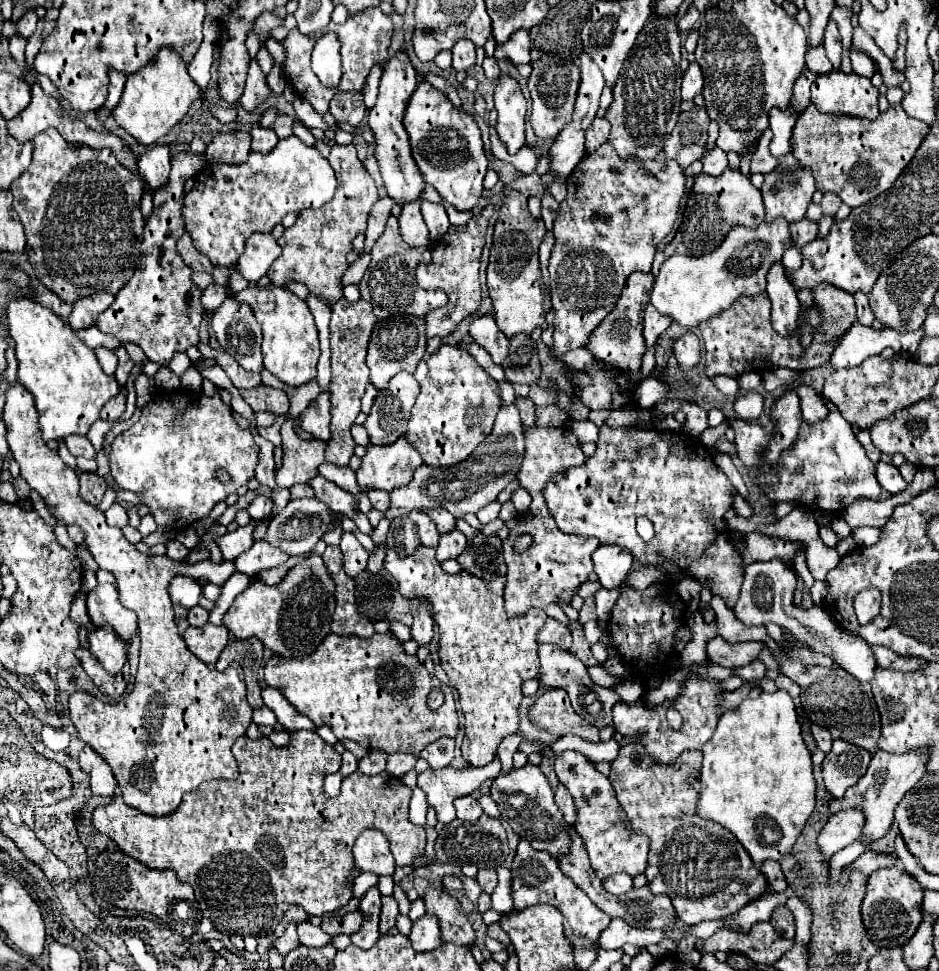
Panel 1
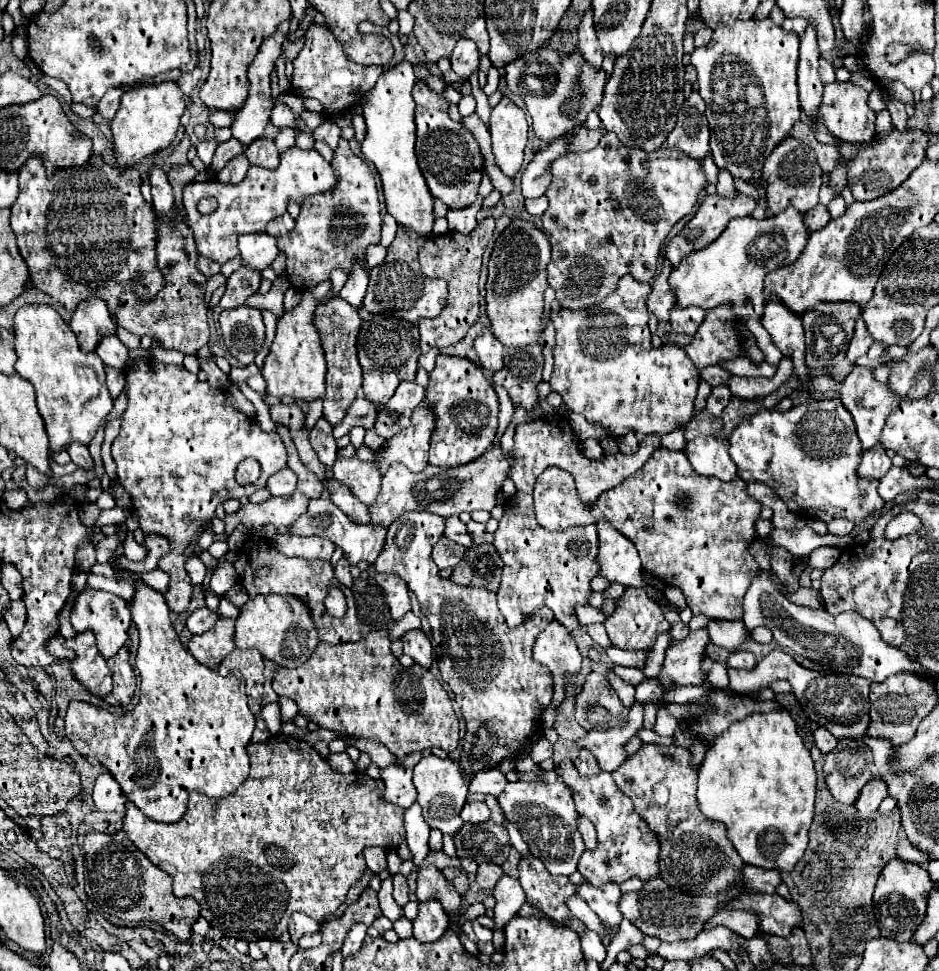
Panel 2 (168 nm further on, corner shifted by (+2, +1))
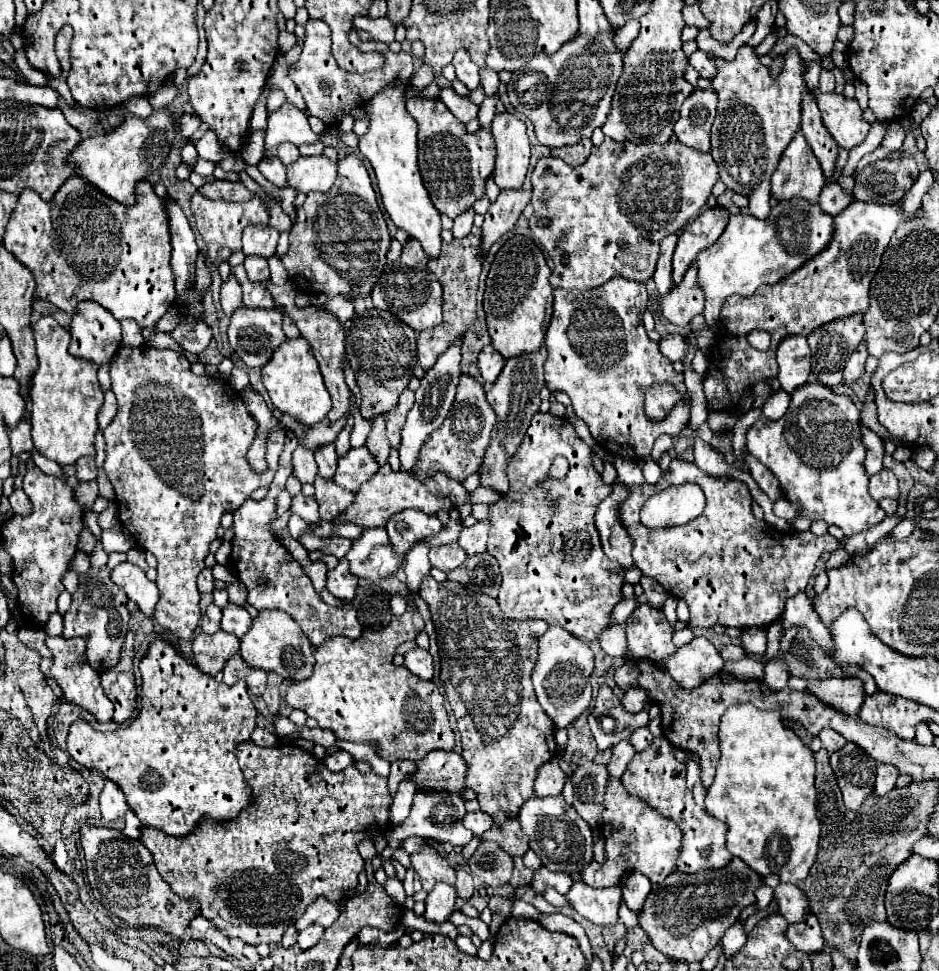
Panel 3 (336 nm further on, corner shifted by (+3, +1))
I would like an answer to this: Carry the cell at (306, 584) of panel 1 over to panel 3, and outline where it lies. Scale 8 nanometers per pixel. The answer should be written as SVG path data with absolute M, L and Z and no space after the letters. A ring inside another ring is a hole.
M274 609L258 611L258 617L252 619L250 631L240 639L240 655L250 667L274 671L290 681L302 681L308 675L312 675L312 665L314 665L312 653L314 647L306 639L306 635L302 635L298 623L294 623L294 619L290 619L290 615L286 615L284 611L274 611Z

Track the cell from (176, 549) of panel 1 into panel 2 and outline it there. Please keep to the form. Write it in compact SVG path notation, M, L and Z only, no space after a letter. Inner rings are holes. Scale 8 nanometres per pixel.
M191 559L191 563L187 563L187 573L191 575L191 581L197 587L197 585L203 583L207 569L205 569L205 565L203 565L201 559Z

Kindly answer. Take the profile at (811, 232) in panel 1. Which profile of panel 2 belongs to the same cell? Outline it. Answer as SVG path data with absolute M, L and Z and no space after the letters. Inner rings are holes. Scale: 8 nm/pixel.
M817 205L817 207L813 207L811 211L807 211L805 213L805 223L809 225L809 229L811 231L817 231L817 229L821 229L821 227L825 227L827 223L829 223L829 219L831 219L831 215L829 215L829 209L825 207L825 205Z

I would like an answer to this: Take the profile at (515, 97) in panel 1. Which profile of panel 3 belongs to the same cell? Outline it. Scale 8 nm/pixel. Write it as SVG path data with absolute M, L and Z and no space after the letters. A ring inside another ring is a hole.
M508 111L498 113L492 121L492 135L496 141L496 185L500 189L520 189L528 173L530 159L530 143L524 121Z

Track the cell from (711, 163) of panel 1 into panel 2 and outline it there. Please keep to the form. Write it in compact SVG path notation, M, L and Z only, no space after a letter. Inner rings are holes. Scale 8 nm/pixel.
M719 171L719 183L717 183L717 193L721 197L731 197L735 193L735 181L733 175L727 171Z

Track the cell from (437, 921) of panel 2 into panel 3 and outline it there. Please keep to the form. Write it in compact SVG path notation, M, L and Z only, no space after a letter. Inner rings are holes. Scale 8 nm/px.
M438 883L426 897L426 911L424 919L430 923L444 923L450 919L454 911L456 889L446 883Z

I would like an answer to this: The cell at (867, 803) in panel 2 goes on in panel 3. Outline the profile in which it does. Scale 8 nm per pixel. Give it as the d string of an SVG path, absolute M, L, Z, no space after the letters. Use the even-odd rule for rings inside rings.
M880 763L878 765L878 775L876 775L876 783L874 783L872 795L882 797L882 795L890 793L894 789L894 785L896 785L896 779L898 779L898 769L894 765Z

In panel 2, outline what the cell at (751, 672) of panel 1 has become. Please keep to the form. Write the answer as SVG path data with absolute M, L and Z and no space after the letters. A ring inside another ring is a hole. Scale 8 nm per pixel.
M731 651L727 657L727 665L737 667L737 669L751 669L755 661L757 661L755 655L749 651Z

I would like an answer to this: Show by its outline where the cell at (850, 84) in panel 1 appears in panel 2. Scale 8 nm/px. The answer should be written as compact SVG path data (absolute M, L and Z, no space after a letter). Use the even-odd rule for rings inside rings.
M831 83L825 85L823 101L819 107L821 119L825 127L841 141L849 143L869 143L875 137L875 113L867 107L869 93L863 87L857 87L853 83Z

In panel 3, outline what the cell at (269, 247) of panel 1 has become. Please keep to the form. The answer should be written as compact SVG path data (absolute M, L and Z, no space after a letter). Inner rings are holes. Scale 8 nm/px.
M250 225L244 229L242 235L242 251L244 255L258 255L258 257L272 257L278 245L278 231L272 227Z

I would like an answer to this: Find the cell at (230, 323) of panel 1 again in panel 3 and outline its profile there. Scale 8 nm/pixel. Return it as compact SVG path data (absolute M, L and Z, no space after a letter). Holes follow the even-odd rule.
M240 307L230 317L228 343L248 367L264 367L284 339L282 315L274 309Z

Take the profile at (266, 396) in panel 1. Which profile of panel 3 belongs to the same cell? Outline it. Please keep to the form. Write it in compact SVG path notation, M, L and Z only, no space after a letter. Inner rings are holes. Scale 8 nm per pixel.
M316 475L314 489L316 489L314 497L320 507L320 519L324 521L332 521L354 501L354 495L350 491L338 487L332 479L322 479L320 475Z

